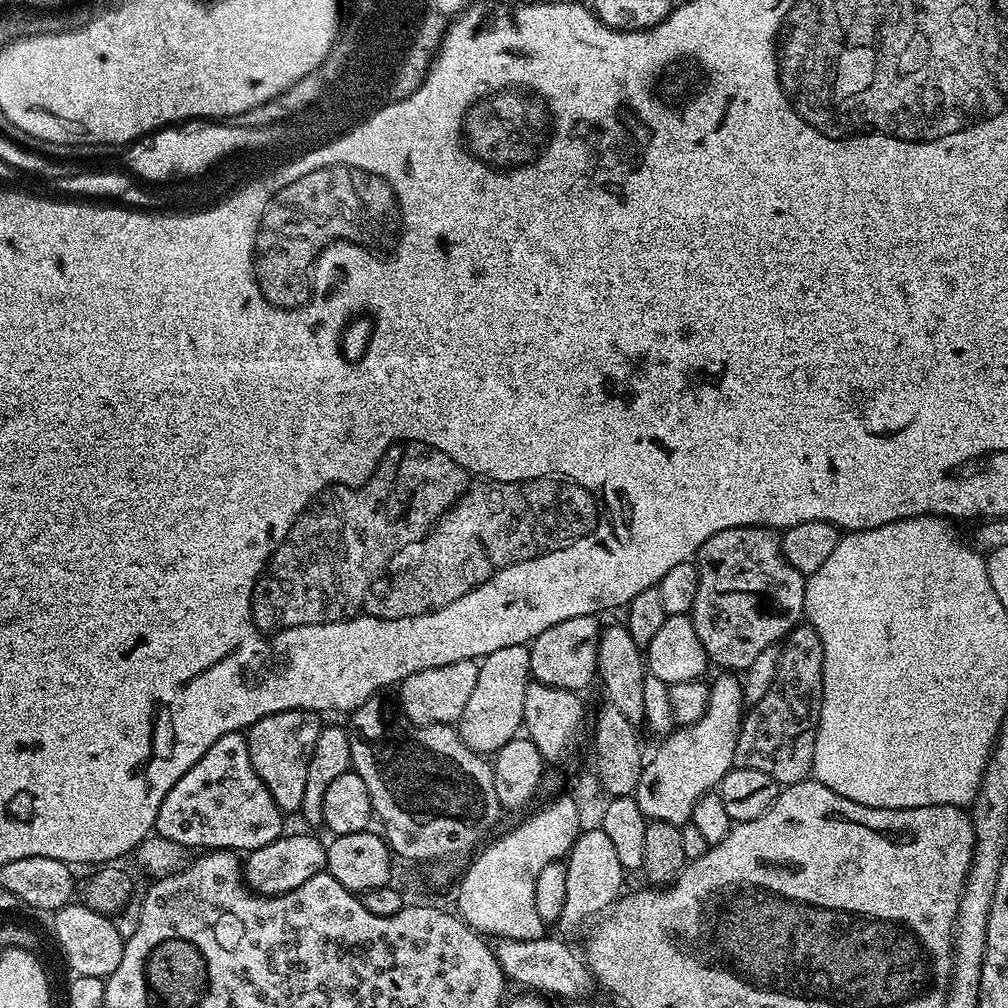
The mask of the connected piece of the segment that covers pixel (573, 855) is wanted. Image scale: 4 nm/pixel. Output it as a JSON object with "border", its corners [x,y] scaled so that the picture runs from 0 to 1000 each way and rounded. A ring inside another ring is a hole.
{"border":[[[588,819],[584,825],[583,822],[576,824],[574,831],[567,836],[562,856],[562,899],[558,899],[554,917],[560,921],[575,921],[586,909],[594,910],[610,898],[616,888],[615,880],[619,877],[621,863],[617,855],[613,855],[605,830],[594,819]]]}

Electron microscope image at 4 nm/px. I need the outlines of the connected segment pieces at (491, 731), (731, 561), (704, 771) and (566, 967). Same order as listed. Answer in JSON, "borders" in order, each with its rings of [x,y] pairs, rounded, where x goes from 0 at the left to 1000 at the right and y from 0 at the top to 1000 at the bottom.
{"borders":[[[[524,640],[498,641],[498,645],[490,645],[490,649],[479,652],[475,660],[474,677],[466,688],[466,696],[462,696],[462,704],[458,704],[454,725],[466,744],[491,748],[502,736],[513,733],[520,717],[522,685],[528,670]]],[[[716,526],[700,534],[688,559],[692,565],[692,593],[688,593],[685,610],[703,656],[714,665],[743,663],[756,645],[773,640],[795,618],[800,573],[780,558],[769,527]]],[[[714,669],[710,676],[705,676],[702,685],[702,703],[692,716],[672,721],[662,728],[654,737],[655,743],[640,757],[637,768],[633,772],[633,780],[629,787],[633,796],[633,804],[637,806],[640,813],[653,814],[678,819],[687,812],[688,800],[697,790],[703,789],[707,784],[713,783],[716,772],[728,761],[728,744],[732,740],[732,728],[739,703],[736,678],[726,669]]],[[[539,929],[534,932],[504,932],[495,930],[490,937],[490,943],[501,969],[522,978],[524,982],[541,986],[550,986],[562,992],[582,991],[591,976],[580,951],[575,949],[560,935]]]]}

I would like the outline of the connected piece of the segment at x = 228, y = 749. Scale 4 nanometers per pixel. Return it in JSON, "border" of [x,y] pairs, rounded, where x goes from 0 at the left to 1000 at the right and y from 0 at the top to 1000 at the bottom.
{"border":[[[229,726],[216,732],[216,736],[212,736],[212,740],[208,740],[208,744],[204,744],[204,748],[200,748],[200,752],[196,752],[196,756],[181,768],[181,772],[177,772],[157,804],[153,825],[161,831],[169,831],[169,835],[177,835],[185,843],[200,841],[198,843],[229,843],[245,847],[278,830],[283,824],[282,813],[283,807],[278,805],[272,792],[268,792],[268,784],[264,784],[260,772],[256,772],[248,756],[245,729]]]}

